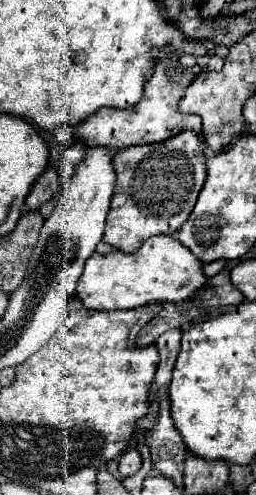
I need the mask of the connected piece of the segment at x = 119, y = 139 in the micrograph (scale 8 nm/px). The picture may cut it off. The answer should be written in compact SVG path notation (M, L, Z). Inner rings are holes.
M157 63L153 67L153 77L149 79L149 83L145 83L145 95L135 107L129 107L129 109L103 107L103 109L95 111L85 123L79 125L77 139L83 139L87 147L89 147L89 143L101 143L105 147L123 149L123 147L131 147L131 145L165 141L165 139L177 135L179 131L189 129L189 131L195 131L195 135L203 141L201 119L197 115L183 115L177 111L177 103L181 99L181 95L177 95L177 93L185 93L185 87L201 71L203 71L201 67L185 69L185 67L167 67L165 63Z

